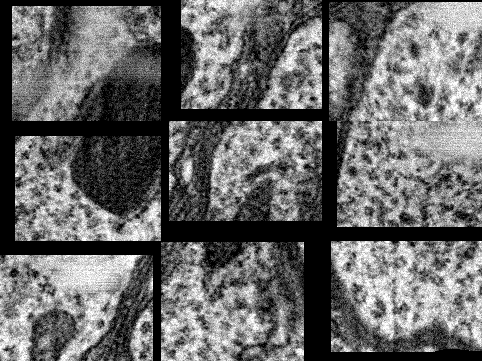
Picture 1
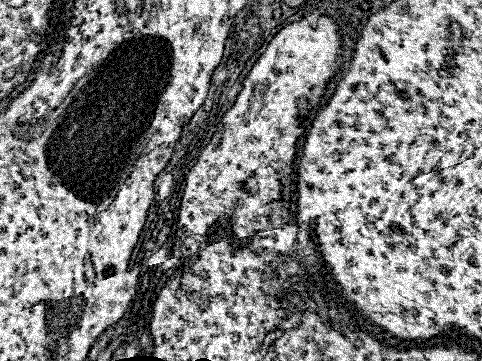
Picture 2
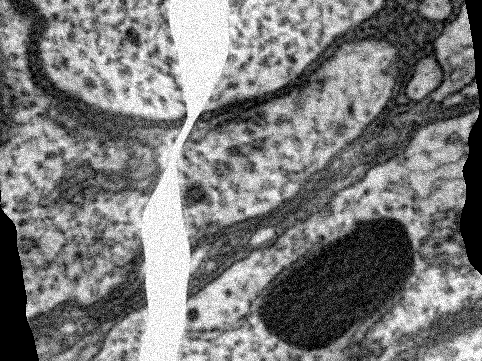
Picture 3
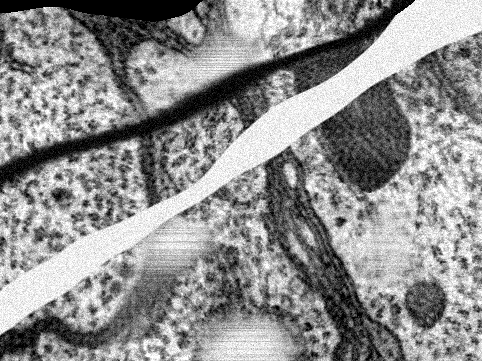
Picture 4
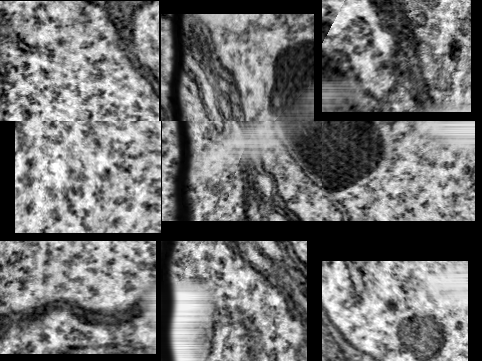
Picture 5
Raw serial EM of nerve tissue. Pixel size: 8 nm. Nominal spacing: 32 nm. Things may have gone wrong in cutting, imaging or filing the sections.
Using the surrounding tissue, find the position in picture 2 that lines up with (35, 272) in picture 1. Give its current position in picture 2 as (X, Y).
(35, 266)

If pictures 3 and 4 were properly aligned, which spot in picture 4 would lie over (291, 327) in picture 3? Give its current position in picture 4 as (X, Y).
(386, 157)

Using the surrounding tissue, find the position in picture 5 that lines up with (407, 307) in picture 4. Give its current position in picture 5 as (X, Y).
(398, 343)

